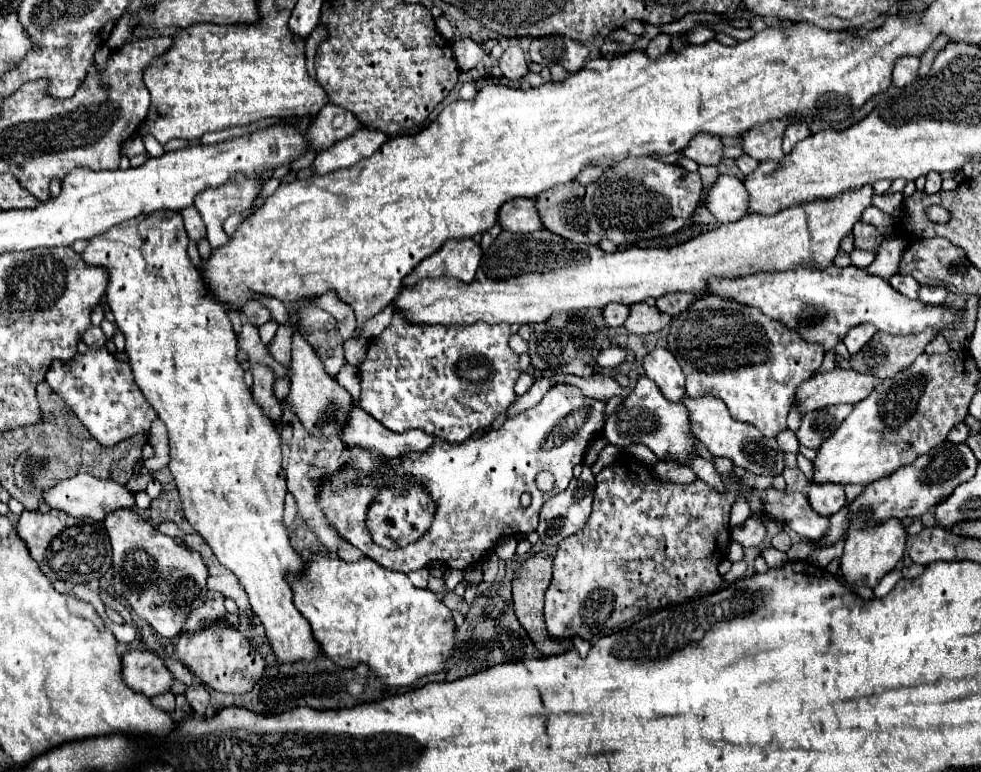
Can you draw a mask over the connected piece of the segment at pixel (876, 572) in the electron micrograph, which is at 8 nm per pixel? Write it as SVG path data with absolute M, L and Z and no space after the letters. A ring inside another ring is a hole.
M882 521L880 525L850 525L840 559L840 573L850 583L864 583L874 587L886 573L890 573L902 559L906 549L906 527L902 521Z

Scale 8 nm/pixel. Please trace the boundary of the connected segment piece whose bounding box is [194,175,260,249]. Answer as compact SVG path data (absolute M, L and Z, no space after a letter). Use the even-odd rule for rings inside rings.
M236 175L232 183L218 189L206 189L196 197L194 207L202 215L202 221L208 231L208 243L212 249L222 247L230 241L228 235L220 235L222 223L232 213L246 211L256 199L258 191L260 191L260 181L244 179L242 175Z

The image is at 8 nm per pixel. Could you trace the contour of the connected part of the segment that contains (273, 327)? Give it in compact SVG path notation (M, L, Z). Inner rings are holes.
M270 320L259 327L259 335L263 344L268 345L270 343L274 338L278 327L279 324L275 320Z

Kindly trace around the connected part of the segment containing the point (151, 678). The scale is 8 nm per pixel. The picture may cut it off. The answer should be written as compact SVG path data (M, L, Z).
M130 651L122 657L122 675L130 689L146 697L164 695L170 691L174 677L162 657L152 651Z

